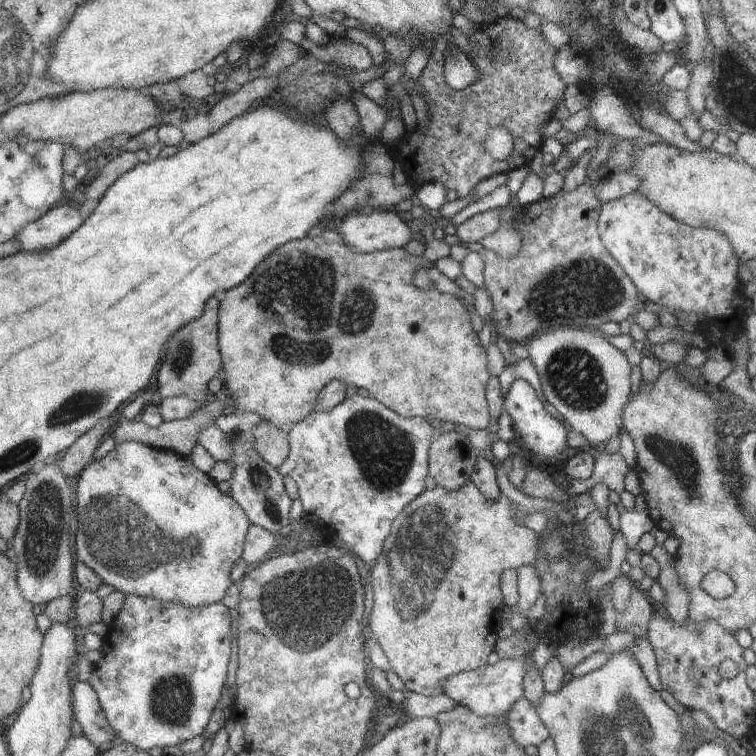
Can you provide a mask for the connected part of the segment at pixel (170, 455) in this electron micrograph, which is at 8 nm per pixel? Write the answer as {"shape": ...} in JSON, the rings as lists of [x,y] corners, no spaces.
{"shape":[[[134,441],[116,445],[106,456],[90,463],[80,472],[80,479],[77,482],[76,519],[78,531],[74,536],[75,557],[84,563],[98,578],[108,586],[113,586],[116,591],[125,595],[146,597],[162,600],[167,603],[174,602],[176,605],[188,608],[200,608],[220,603],[226,596],[228,588],[234,584],[230,578],[232,564],[242,556],[245,536],[251,523],[247,514],[240,508],[240,505],[230,496],[224,494],[208,474],[200,471],[189,459],[172,451],[160,450],[151,446]]]}

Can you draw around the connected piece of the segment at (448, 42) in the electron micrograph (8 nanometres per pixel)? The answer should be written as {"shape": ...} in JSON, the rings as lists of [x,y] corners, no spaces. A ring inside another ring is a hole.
{"shape":[[[520,15],[497,17],[492,23],[477,24],[472,35],[466,35],[460,29],[452,27],[445,37],[438,37],[434,41],[429,61],[415,80],[416,90],[421,92],[428,105],[429,118],[425,127],[419,127],[417,124],[412,130],[408,129],[409,133],[405,132],[393,145],[386,147],[394,162],[400,162],[410,186],[417,185],[418,189],[424,183],[441,183],[446,192],[454,189],[459,198],[464,199],[476,190],[480,181],[492,175],[512,175],[522,167],[529,167],[534,154],[541,150],[543,141],[540,137],[540,127],[553,118],[555,101],[563,98],[567,86],[554,69],[554,55],[558,50],[544,42],[539,33],[539,26],[526,28]],[[451,45],[455,45],[465,55],[471,55],[468,58],[479,73],[477,81],[459,91],[450,88],[443,77],[444,53]],[[494,127],[502,127],[514,135],[515,147],[504,160],[492,158],[484,146],[487,134]]]}

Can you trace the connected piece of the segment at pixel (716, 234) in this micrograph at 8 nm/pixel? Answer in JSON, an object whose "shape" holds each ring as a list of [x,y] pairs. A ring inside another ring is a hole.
{"shape":[[[638,192],[604,203],[597,225],[604,246],[644,298],[664,306],[670,312],[680,308],[684,312],[703,314],[700,324],[704,323],[708,328],[702,332],[710,336],[714,333],[712,328],[722,329],[719,337],[723,343],[743,333],[744,319],[748,314],[745,310],[746,298],[742,296],[739,286],[740,258],[732,248],[731,242],[719,230],[708,227],[692,228],[681,223]]]}

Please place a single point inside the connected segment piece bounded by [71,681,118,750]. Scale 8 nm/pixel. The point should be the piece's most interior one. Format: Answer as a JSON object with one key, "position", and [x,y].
{"position":[89,719]}

